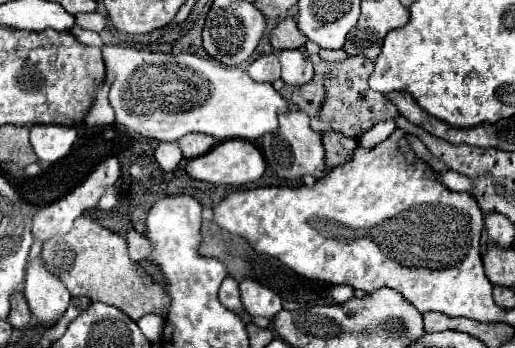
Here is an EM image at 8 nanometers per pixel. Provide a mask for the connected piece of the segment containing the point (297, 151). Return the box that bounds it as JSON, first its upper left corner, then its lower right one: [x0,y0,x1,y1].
[259,110,325,178]

